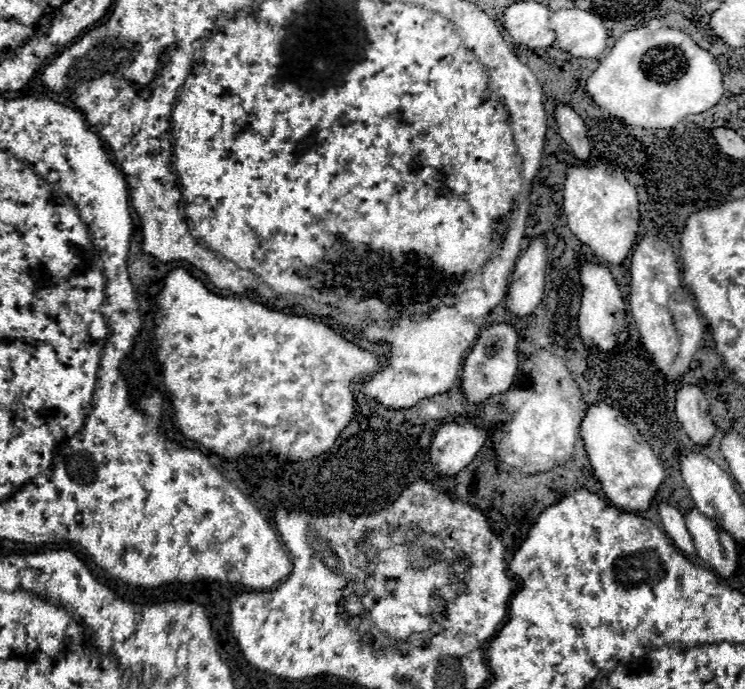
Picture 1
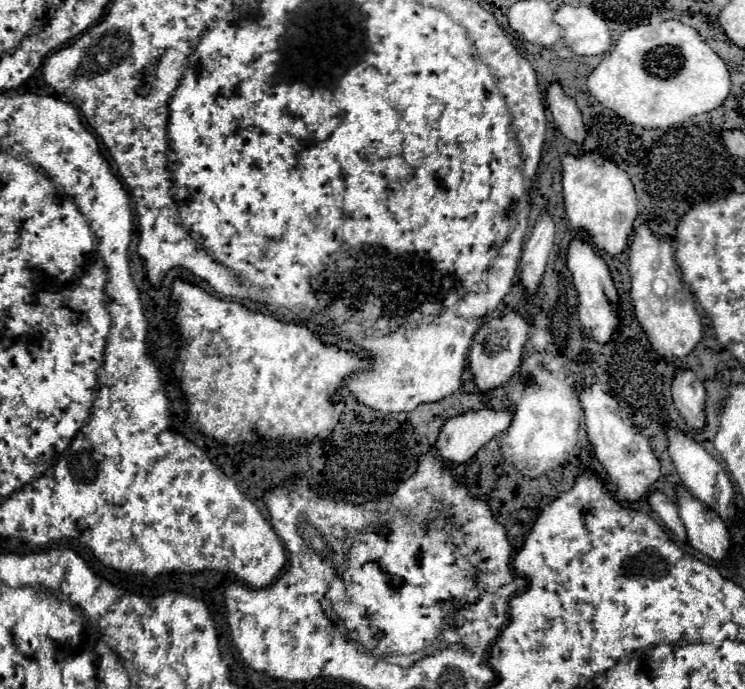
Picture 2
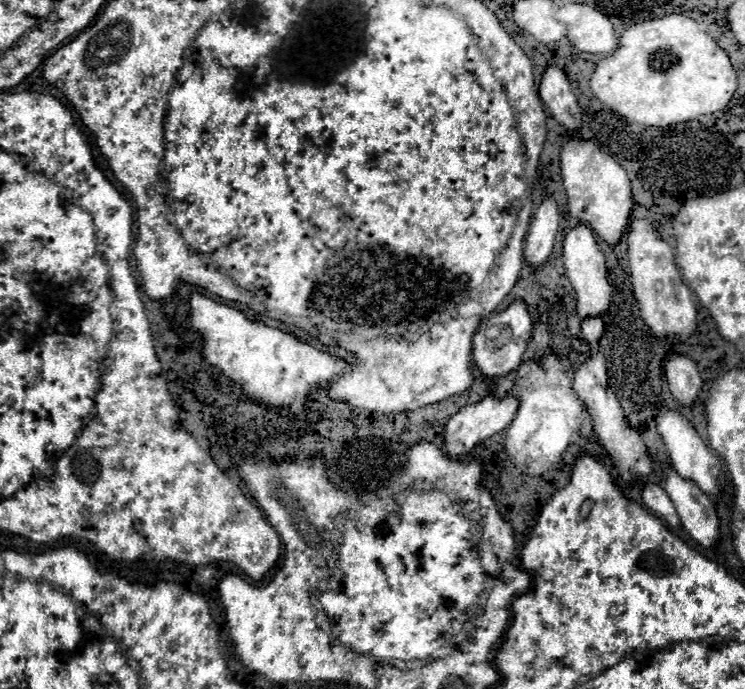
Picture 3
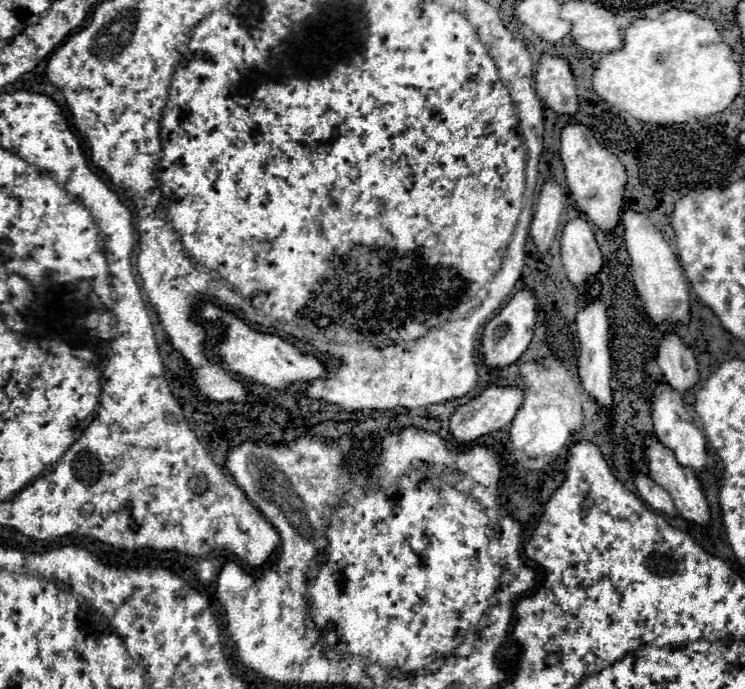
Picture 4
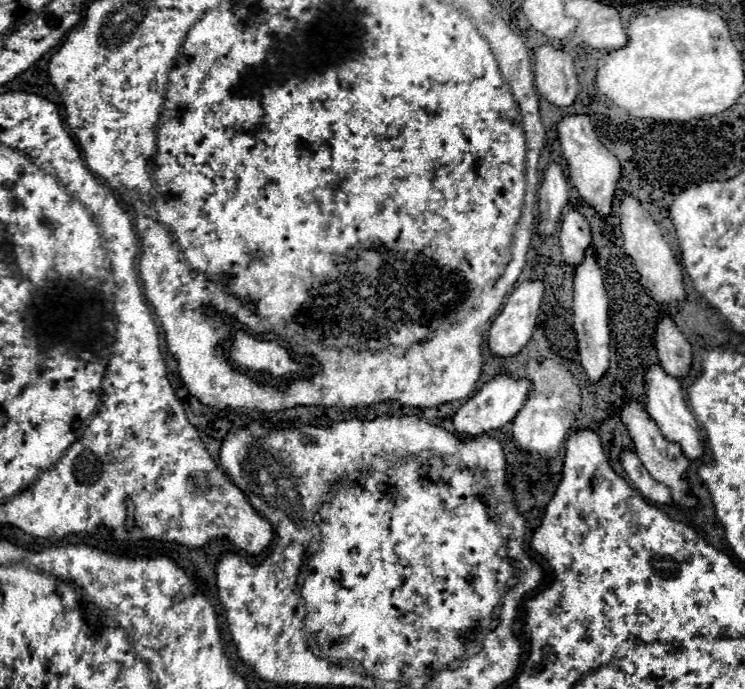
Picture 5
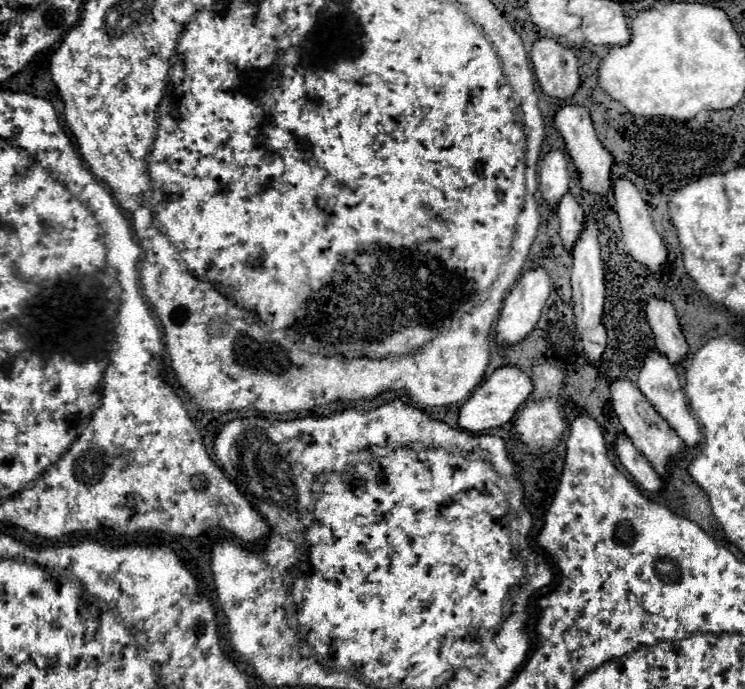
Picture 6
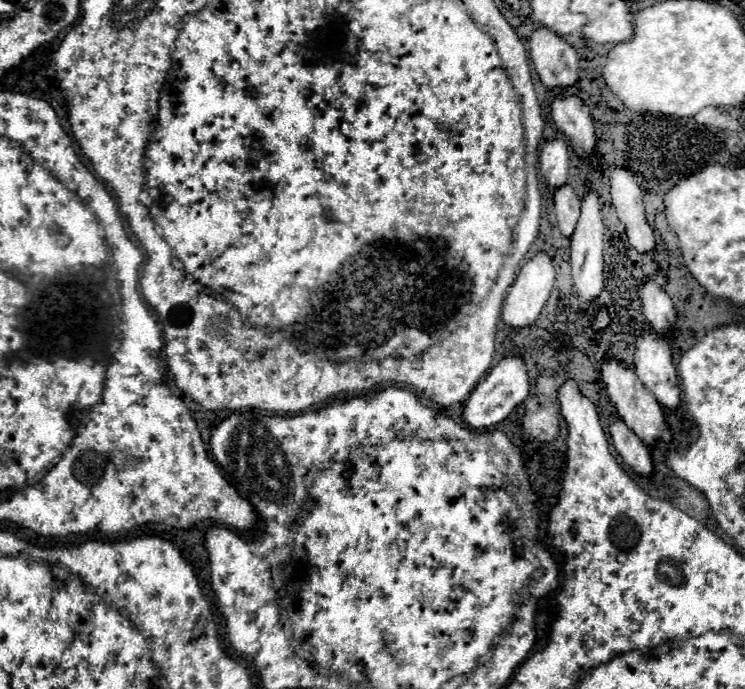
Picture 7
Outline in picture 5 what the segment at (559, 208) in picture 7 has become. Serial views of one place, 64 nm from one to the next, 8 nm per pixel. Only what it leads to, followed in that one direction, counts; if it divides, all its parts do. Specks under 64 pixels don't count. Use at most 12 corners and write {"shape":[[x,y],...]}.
{"shape":[[562,212],[562,258],[572,272],[594,248],[588,220]]}

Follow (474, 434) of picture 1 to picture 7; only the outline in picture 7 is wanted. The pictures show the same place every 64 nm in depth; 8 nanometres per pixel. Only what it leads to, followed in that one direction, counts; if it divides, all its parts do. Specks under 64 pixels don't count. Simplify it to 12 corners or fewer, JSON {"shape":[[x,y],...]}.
{"shape":[[508,356],[470,392],[474,430],[506,420],[528,398],[524,362]]}

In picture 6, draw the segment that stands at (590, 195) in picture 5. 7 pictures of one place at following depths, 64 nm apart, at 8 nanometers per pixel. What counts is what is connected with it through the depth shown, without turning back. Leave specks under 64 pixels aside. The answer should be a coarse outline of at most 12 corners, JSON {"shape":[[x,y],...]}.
{"shape":[[566,104],[554,126],[580,188],[606,196],[614,156],[584,106]]}

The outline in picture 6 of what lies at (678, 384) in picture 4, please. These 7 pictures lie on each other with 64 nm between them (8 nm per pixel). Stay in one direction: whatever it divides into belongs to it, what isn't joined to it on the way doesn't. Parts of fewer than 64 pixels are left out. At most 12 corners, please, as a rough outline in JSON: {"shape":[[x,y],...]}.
{"shape":[[650,298],[656,348],[672,366],[688,356],[674,306]]}

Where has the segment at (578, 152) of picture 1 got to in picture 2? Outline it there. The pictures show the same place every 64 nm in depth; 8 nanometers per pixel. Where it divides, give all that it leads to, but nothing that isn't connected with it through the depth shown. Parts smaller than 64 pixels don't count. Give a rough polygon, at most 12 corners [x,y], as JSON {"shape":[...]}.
{"shape":[[556,82],[546,98],[562,136],[582,148],[586,128],[576,102]]}

